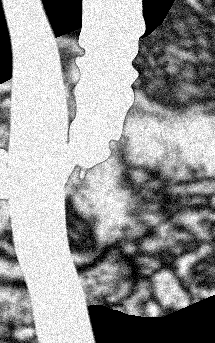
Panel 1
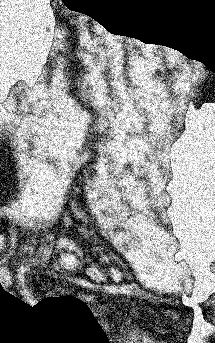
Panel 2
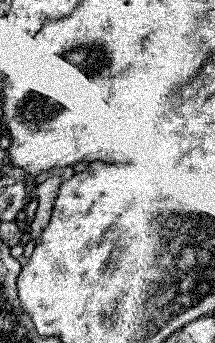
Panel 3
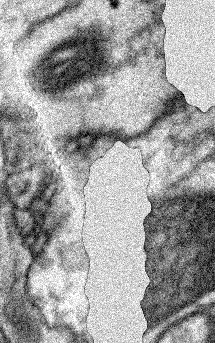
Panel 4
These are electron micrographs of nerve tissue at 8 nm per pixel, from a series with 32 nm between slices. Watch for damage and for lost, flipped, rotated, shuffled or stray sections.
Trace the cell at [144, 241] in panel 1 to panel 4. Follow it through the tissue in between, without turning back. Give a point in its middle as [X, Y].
[21, 155]

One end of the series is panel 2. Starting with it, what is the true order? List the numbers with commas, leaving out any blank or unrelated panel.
2, 3, 4, 1

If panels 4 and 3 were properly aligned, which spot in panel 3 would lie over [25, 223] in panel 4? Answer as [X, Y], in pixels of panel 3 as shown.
[13, 235]

